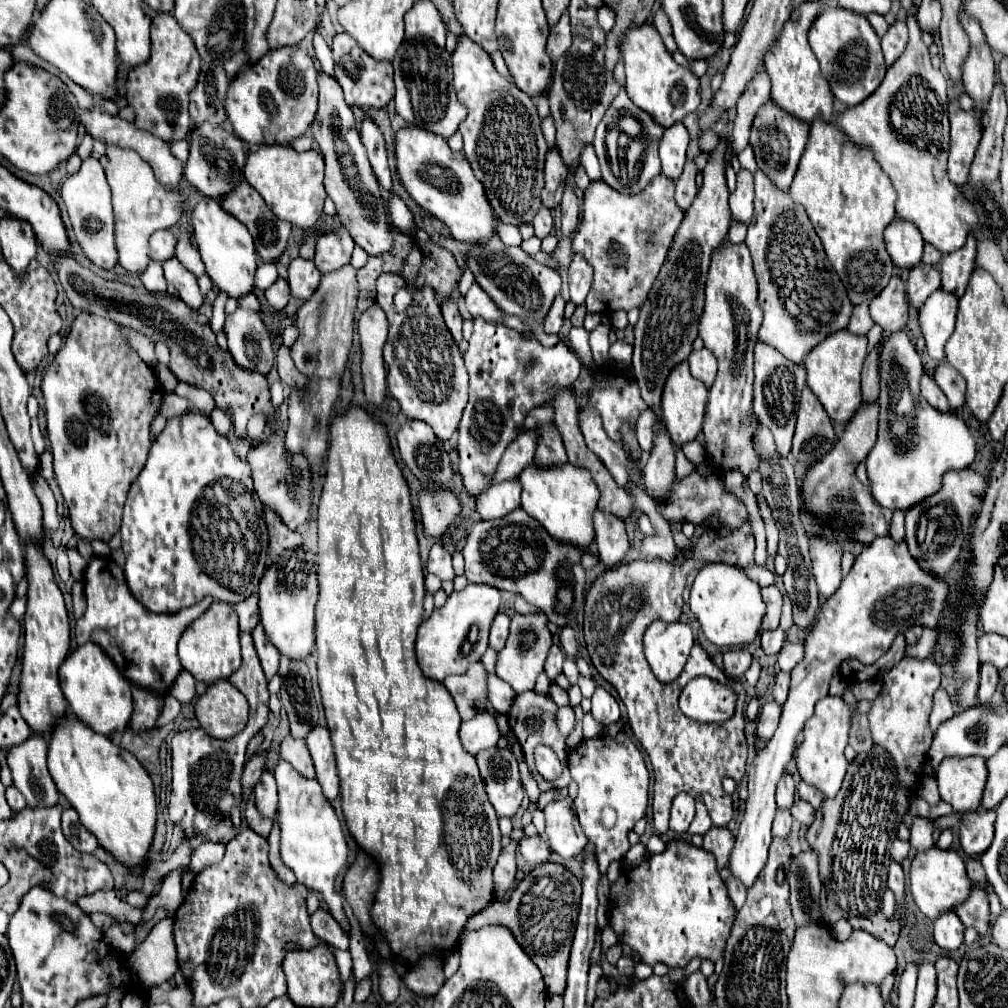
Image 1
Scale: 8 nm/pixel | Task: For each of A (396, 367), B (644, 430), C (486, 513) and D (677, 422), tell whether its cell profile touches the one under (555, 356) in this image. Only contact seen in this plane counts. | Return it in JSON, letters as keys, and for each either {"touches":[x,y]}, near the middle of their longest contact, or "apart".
{"A":{"touches":[467,392]},"B":"apart","C":{"touches":[484,491]},"D":"apart"}

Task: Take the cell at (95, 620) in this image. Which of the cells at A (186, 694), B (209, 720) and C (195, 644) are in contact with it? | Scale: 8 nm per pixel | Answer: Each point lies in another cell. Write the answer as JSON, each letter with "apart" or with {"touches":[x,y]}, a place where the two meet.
{"A":{"touches":[174,682]},"B":"apart","C":{"touches":[184,630]}}

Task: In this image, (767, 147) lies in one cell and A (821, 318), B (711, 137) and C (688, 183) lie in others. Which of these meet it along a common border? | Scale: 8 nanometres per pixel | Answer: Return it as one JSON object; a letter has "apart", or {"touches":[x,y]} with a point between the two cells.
{"A":{"touches":[772,180]},"B":"apart","C":"apart"}

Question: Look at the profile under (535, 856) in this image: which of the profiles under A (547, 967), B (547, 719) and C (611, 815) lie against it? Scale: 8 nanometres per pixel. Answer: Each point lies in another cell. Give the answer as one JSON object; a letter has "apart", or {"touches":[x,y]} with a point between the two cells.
{"A":{"touches":[540,863]},"B":"apart","C":"apart"}

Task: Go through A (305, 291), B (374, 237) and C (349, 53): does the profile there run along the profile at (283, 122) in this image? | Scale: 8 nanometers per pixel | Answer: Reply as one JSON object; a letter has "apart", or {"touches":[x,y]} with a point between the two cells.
{"A":"apart","B":{"touches":[317,101]},"C":"apart"}

